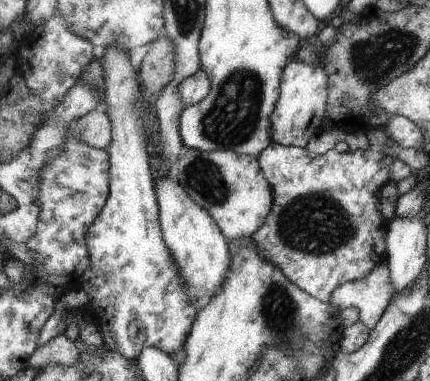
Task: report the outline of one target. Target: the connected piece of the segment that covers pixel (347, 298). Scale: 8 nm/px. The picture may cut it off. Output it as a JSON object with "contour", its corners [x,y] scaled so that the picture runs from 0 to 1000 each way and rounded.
{"contour":[[[893,690],[874,701],[856,727],[779,759],[767,793],[791,814],[828,803],[837,837],[865,866],[909,798],[919,764],[905,696]]]}

